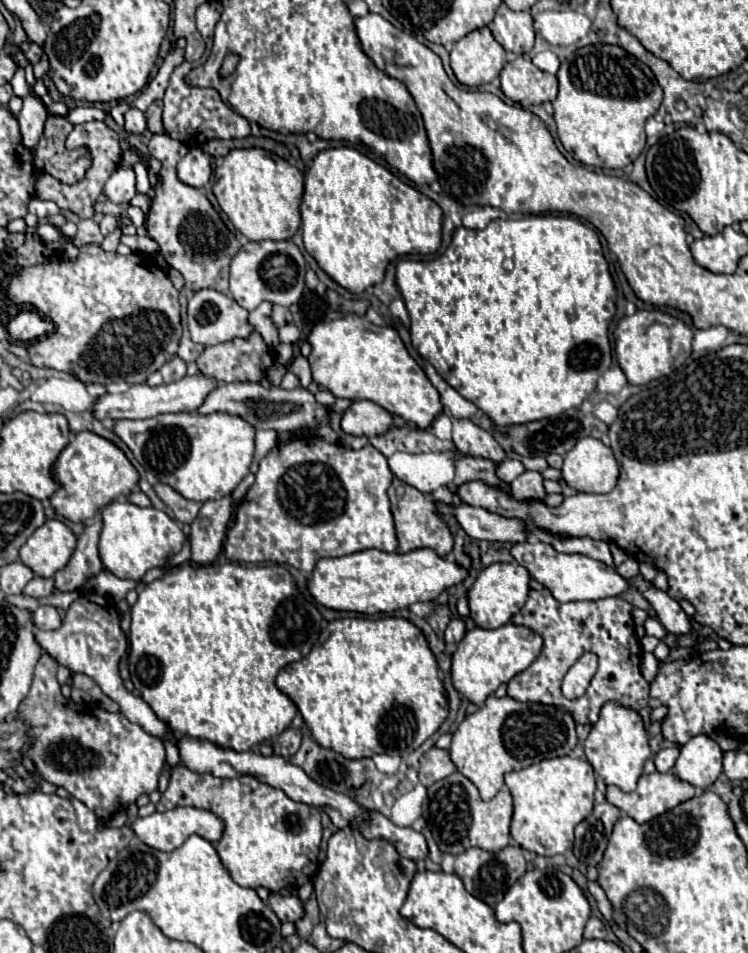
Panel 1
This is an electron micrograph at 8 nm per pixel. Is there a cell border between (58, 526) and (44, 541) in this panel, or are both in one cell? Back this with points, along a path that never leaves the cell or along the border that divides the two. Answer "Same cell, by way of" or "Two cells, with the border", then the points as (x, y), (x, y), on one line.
Same cell, by way of (48, 544)

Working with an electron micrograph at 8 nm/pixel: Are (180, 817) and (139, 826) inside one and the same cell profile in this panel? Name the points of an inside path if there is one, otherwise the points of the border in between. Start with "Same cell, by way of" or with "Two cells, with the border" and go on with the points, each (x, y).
Same cell, by way of (177, 827), (161, 825)

